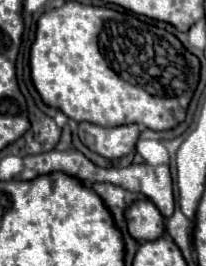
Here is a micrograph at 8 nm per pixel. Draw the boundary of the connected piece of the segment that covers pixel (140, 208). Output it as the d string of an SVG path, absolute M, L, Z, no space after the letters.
M135 201L125 211L125 217L131 237L139 243L147 239L159 239L165 231L165 219L151 201Z

